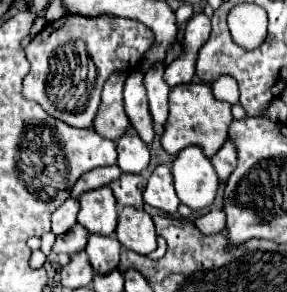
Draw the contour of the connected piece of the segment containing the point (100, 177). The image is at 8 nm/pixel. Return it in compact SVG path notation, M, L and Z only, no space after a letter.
M110 165L110 167L100 167L100 169L92 169L88 173L84 173L84 177L80 177L76 181L76 185L72 187L72 197L78 199L82 193L90 191L90 189L98 189L98 187L104 187L108 185L110 181L118 179L120 177L120 169L116 165Z

